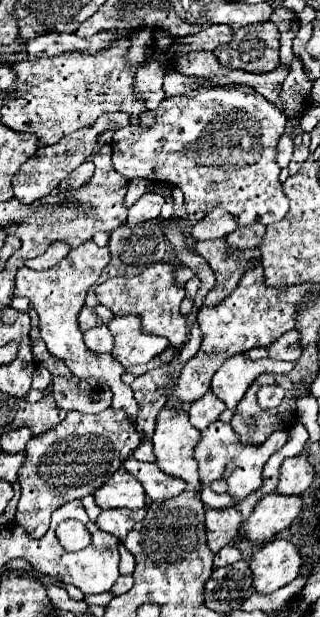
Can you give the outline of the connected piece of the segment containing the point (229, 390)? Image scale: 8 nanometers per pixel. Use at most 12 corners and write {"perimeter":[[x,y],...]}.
{"perimeter":[[233,355],[211,391],[233,409],[261,373],[289,373],[295,363]]}

